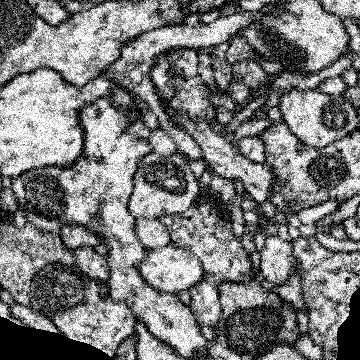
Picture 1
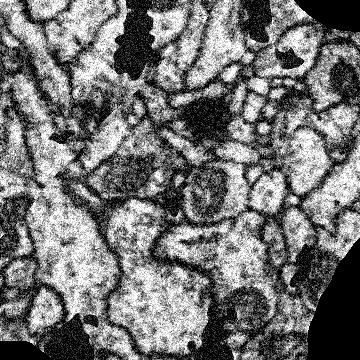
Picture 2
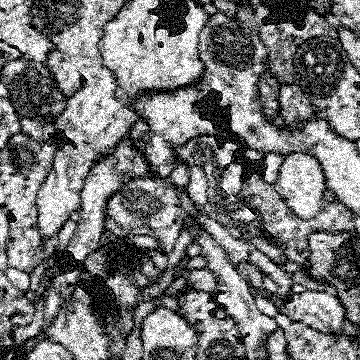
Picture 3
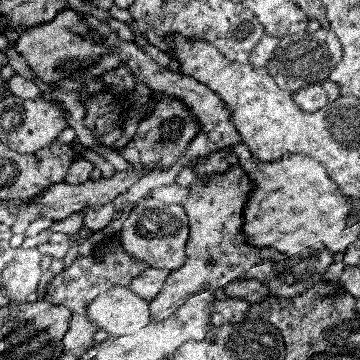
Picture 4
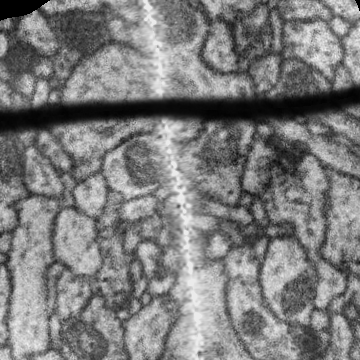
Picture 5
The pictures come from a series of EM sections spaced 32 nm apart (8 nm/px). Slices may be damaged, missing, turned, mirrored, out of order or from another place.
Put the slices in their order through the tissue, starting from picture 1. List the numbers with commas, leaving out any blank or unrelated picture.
1, 4, 3, 5, 2

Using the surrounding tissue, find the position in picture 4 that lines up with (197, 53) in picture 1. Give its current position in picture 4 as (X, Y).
(162, 96)

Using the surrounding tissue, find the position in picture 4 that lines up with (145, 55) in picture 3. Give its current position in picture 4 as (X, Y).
(281, 196)

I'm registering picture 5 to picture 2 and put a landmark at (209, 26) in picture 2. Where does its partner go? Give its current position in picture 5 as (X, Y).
(232, 333)

